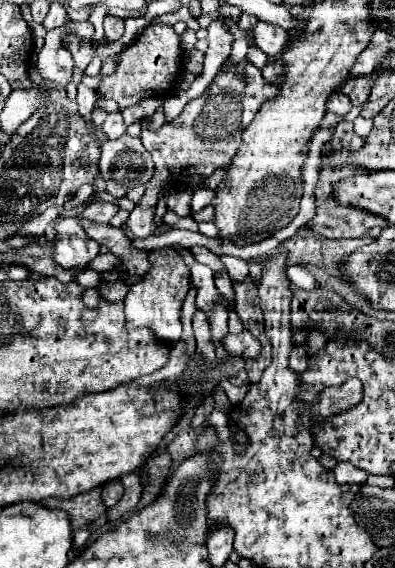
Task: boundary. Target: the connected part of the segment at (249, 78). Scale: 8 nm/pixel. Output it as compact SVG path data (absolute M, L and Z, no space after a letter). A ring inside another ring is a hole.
M245 58L237 66L231 66L227 72L219 72L217 78L207 86L207 90L199 98L189 100L185 104L181 116L175 122L163 124L159 132L143 130L141 140L153 156L155 178L146 184L146 190L140 199L142 201L131 212L137 216L129 216L121 226L127 238L135 240L156 235L157 226L151 218L155 214L164 186L170 182L187 180L191 176L205 178L213 170L227 166L235 156L237 148L241 146L241 132L251 124L255 114L259 112L259 104L263 104L265 100L273 100L275 96L279 96L279 88L267 82L261 70Z

